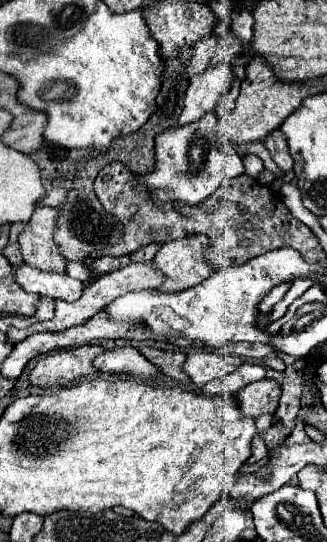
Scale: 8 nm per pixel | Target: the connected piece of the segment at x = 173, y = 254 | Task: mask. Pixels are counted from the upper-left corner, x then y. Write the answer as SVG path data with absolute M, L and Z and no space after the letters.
M204 235L164 243L152 261L152 267L164 275L164 283L156 291L178 293L208 279L214 269L204 261L204 249Z

